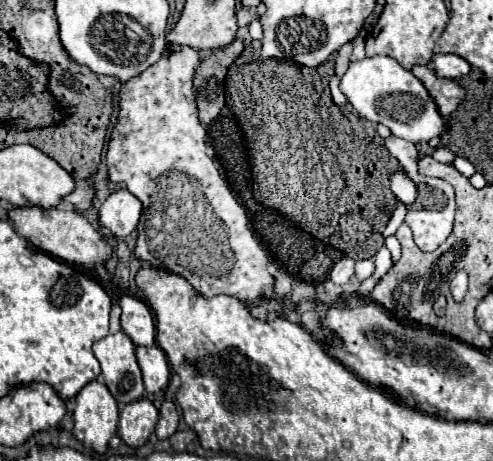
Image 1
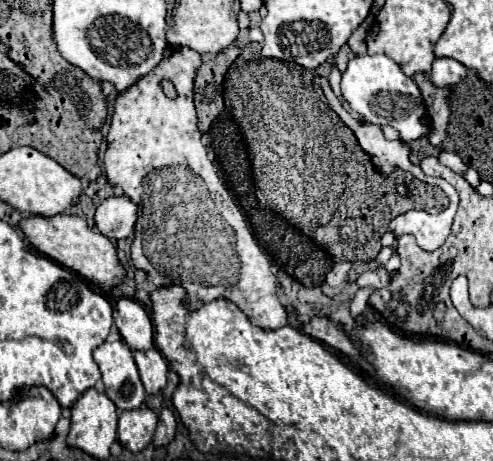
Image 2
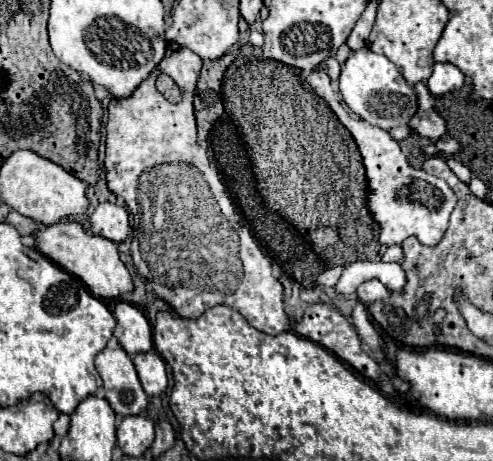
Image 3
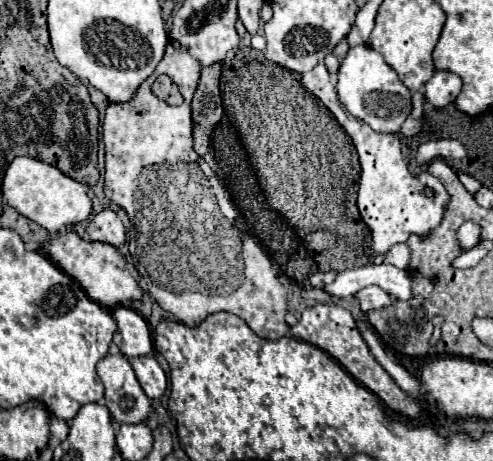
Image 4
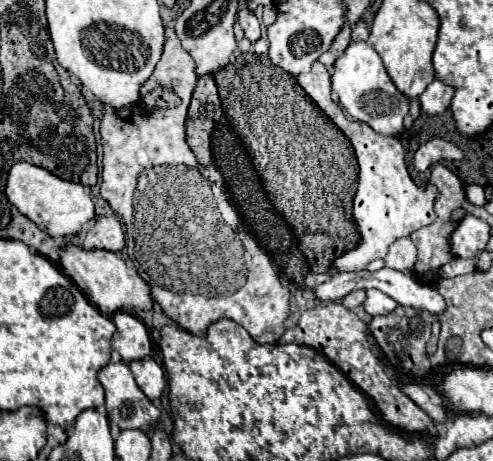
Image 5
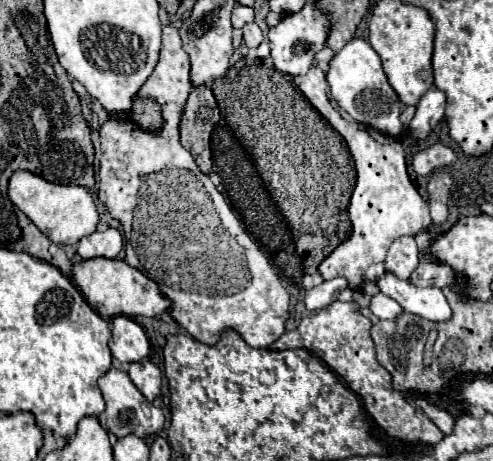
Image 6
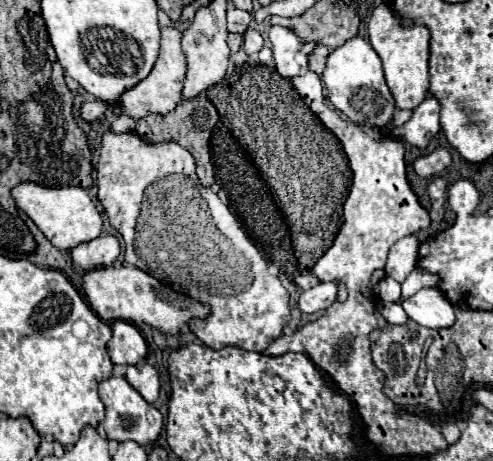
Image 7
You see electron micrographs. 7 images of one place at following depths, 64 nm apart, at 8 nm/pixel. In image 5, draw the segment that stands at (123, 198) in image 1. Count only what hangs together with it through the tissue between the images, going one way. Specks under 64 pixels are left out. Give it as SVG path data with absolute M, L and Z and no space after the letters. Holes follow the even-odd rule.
M98 218L88 234L82 238L82 248L86 250L108 250L120 252L124 248L124 232L116 218Z

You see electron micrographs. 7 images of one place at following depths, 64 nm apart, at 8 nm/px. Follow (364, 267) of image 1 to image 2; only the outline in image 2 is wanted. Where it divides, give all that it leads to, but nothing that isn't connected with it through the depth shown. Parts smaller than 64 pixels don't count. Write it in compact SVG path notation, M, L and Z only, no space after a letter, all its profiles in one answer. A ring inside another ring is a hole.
M364 272L364 276L360 276L360 280L356 282L360 288L372 288L372 290L378 290L384 286L384 282L380 280L380 276L376 272Z

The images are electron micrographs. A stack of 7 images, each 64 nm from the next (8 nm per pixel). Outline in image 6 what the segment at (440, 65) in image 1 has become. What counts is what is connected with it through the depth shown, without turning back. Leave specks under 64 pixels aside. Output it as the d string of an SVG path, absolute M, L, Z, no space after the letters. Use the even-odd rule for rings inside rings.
M430 88L416 106L416 114L406 128L408 134L414 140L426 140L434 126L444 118L444 108L446 108L444 94L436 88Z

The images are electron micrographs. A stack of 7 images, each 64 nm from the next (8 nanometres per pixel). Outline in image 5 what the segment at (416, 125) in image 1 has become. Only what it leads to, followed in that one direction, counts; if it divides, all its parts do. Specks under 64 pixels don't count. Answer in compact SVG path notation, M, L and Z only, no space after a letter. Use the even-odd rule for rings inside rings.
M352 42L334 62L332 90L338 94L340 106L354 120L366 122L374 132L382 136L398 136L402 132L402 120L408 114L410 100L392 84L378 52L366 42Z

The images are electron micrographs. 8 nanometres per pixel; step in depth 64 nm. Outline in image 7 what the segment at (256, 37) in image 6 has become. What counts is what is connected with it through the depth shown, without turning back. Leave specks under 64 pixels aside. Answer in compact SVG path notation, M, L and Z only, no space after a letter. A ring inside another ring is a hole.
M248 30L248 32L244 34L244 52L246 52L248 56L258 54L258 52L262 50L262 46L264 46L264 40L262 40L262 36L260 36L256 30Z

